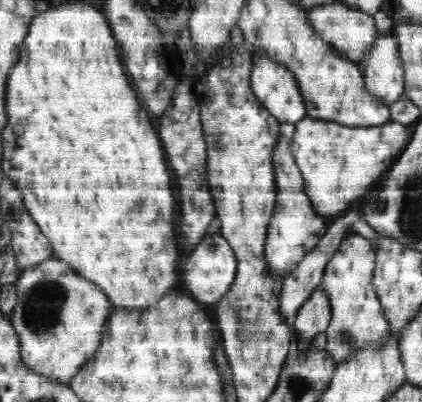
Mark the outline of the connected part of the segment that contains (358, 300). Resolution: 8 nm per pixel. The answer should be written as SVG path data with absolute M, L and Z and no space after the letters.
M355 233L340 242L336 254L330 258L320 287L330 299L331 322L326 330L330 357L337 363L344 362L360 349L384 347L393 340L390 326L385 318L382 303L373 287L375 250L371 241Z

